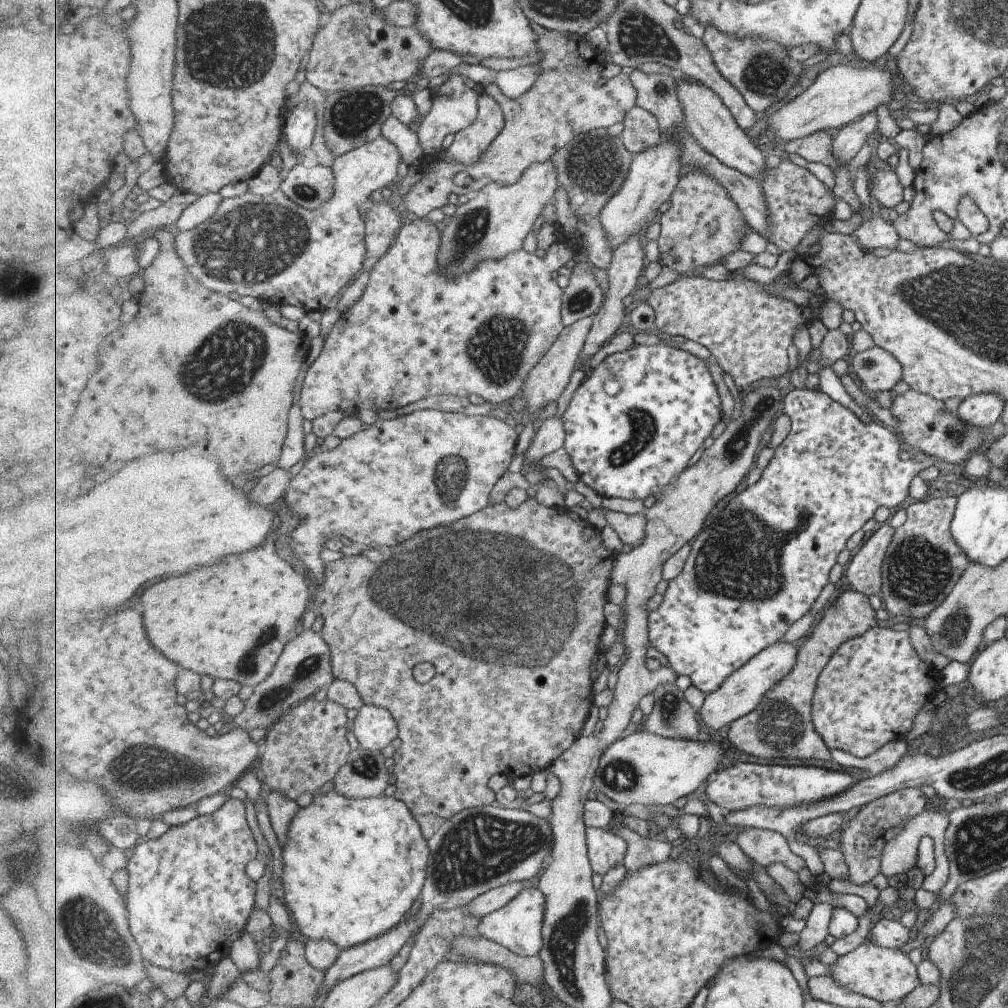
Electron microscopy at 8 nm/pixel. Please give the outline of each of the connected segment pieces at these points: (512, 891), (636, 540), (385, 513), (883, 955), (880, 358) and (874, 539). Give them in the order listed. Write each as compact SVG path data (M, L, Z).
M512 883L511 885L491 890L490 892L479 896L476 900L473 900L469 905L467 905L467 912L476 919L482 919L486 915L504 908L524 889L525 887L522 886L522 884Z
M605 509L606 521L619 534L624 544L640 544L647 533L647 516L629 515L614 510Z
M422 409L415 413L407 414L403 417L391 420L378 420L376 423L365 431L360 431L356 436L349 439L343 439L342 444L331 450L320 452L316 450L316 455L310 461L305 463L303 469L298 476L291 481L290 487L286 491L285 502L287 508L293 512L293 516L299 518L300 524L291 532L290 550L299 555L299 558L307 566L316 577L317 588L323 580L325 572L325 562L320 557L324 546L337 536L349 538L356 544L360 544L365 548L372 549L390 549L409 541L422 531L431 531L441 525L453 525L455 522L461 521L466 517L479 513L481 510L487 509L491 504L491 497L495 493L497 484L505 477L510 470L514 456L516 456L516 448L518 448L518 430L514 426L510 426L505 419L493 417L490 415L470 415L469 413L459 413L452 411L443 411L440 409Z
M869 942L860 945L857 949L838 955L836 961L828 965L831 987L848 989L850 992L874 998L878 1002L891 1003L901 1000L918 984L917 966L915 966L907 954L898 949L891 949Z
M879 346L852 354L855 374L869 394L892 391L903 377L902 365Z
M884 522L846 564L846 580L852 589L865 595L880 595L881 568L884 557L890 548L895 529Z

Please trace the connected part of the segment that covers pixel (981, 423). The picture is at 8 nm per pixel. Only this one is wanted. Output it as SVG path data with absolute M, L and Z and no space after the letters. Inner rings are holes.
M980 393L963 400L955 415L975 429L994 428L999 425L1005 402L996 393Z

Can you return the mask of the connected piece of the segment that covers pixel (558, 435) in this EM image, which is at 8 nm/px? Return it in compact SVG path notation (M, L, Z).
M564 414L562 418L556 416L547 418L542 422L530 448L525 454L524 465L521 474L536 472L538 466L542 466L544 458L552 452L560 450L566 444L567 430L565 429Z

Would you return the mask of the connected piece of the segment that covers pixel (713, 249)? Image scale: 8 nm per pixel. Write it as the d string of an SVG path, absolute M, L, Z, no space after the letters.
M699 169L690 171L680 181L670 210L659 217L662 226L658 239L662 254L660 261L684 276L722 263L722 258L740 248L738 244L746 228L751 226L728 189L710 176Z

